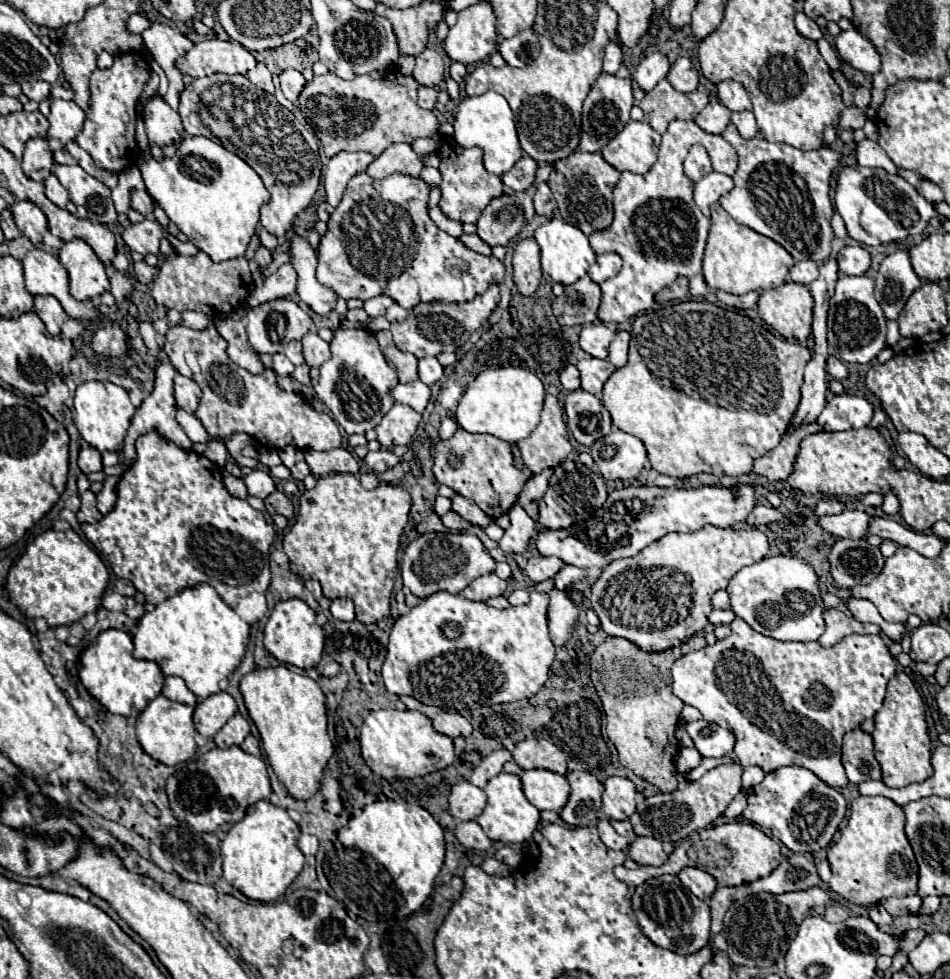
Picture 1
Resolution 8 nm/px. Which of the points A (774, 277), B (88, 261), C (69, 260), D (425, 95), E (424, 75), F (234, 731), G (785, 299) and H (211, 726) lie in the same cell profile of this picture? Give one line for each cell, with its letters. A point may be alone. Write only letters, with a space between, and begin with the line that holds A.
A
B C
D
E
F
G
H

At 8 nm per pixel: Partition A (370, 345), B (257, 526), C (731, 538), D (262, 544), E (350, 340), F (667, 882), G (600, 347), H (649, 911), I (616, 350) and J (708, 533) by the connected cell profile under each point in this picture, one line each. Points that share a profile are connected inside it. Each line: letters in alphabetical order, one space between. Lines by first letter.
A E
B D
C J
F H
G
I

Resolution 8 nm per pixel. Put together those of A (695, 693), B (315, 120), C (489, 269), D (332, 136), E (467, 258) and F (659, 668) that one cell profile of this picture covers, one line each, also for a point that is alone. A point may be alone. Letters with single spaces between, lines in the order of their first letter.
A
B D
C E
F

